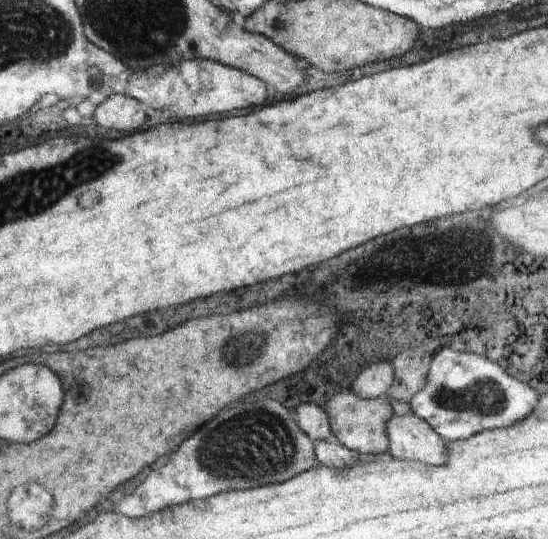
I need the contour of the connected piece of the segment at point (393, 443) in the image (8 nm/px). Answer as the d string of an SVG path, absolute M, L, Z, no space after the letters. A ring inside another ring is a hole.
M417 414L394 416L388 424L390 453L400 460L442 466L447 461L447 449L439 434Z

